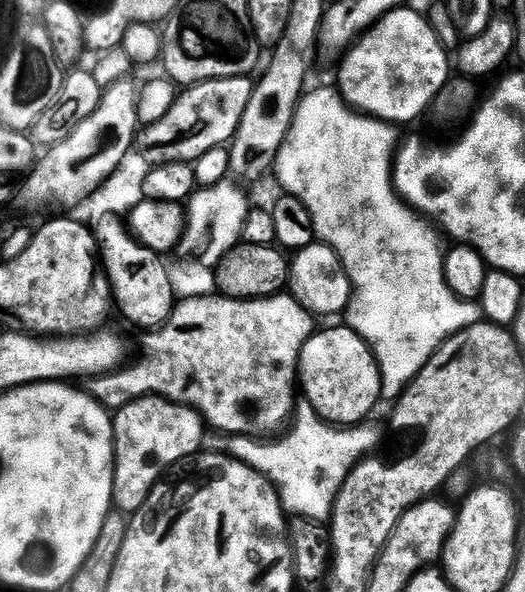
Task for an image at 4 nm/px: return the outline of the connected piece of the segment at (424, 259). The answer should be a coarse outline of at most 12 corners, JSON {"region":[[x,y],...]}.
{"region":[[328,89],[274,174],[352,281],[396,399],[481,324],[393,186],[395,128]]}

